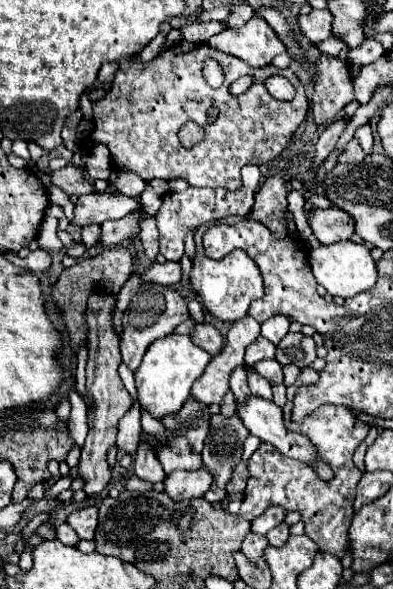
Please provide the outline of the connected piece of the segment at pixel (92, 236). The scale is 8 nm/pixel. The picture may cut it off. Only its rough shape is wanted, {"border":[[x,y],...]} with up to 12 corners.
{"border":[[100,226],[82,228],[82,242],[88,248],[98,246]]}

